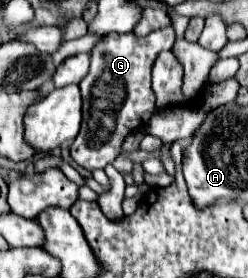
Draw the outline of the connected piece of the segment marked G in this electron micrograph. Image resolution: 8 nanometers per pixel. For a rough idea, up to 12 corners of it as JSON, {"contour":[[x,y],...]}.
{"contour":[[172,25],[110,33],[80,83],[70,155],[88,171],[154,115],[152,65]]}

